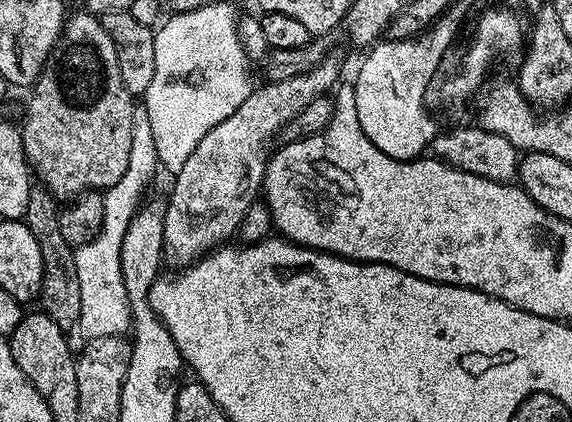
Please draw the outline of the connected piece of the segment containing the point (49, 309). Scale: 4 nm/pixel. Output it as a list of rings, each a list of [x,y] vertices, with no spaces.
[[[39,182],[33,183],[30,190],[30,202],[23,221],[30,230],[30,234],[34,234],[34,238],[38,238],[42,250],[44,277],[42,278],[42,290],[38,300],[39,303],[44,303],[41,304],[43,312],[50,318],[54,318],[54,322],[58,322],[60,328],[72,330],[80,323],[82,286],[78,286],[78,266],[74,266],[75,251],[70,246],[70,242],[66,242],[66,237],[62,234],[60,213],[61,209],[58,207],[54,193]]]

